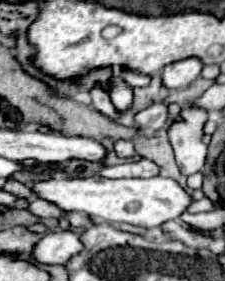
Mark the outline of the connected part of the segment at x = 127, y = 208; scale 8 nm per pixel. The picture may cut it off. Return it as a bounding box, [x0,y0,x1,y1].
[32,177,194,229]

